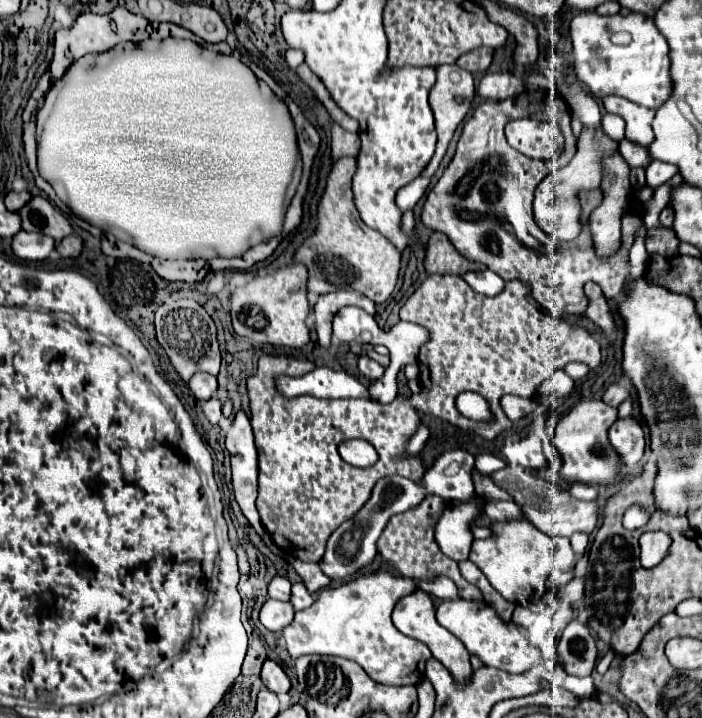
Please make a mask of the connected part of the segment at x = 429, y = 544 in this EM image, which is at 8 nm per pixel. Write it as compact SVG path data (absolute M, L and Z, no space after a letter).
M431 498L431 500L425 500L427 502L427 508L413 508L409 512L403 512L403 514L395 514L387 528L383 530L379 542L377 542L377 548L379 548L379 554L383 556L385 562L391 564L391 568L395 568L397 572L405 574L405 576L411 576L411 578L417 578L417 580L433 580L437 576L449 576L451 580L455 580L455 584L459 586L461 590L461 598L463 600L481 600L481 590L471 586L461 574L459 574L459 568L457 568L457 562L443 556L441 550L437 548L437 542L433 538L433 524L439 516L439 512L445 508L445 502L443 500L437 500Z

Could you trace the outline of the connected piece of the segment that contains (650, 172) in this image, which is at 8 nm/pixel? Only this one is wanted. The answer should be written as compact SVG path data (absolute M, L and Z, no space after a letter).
M653 160L653 162L647 166L647 186L651 186L651 188L661 186L661 184L669 182L677 172L679 172L677 166L665 164L665 162L661 162L661 160Z

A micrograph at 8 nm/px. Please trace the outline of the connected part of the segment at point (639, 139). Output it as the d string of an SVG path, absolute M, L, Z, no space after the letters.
M605 96L603 106L607 112L621 116L627 122L625 138L635 144L651 144L653 142L653 130L651 122L655 118L655 110L637 106L621 96Z

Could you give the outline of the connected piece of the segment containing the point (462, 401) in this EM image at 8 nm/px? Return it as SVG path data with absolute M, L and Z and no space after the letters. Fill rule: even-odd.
M461 392L457 396L455 404L457 404L458 411L469 419L486 422L493 419L488 402L475 392ZM485 409L486 417L481 417L481 415L485 414Z

